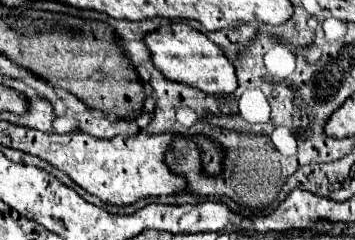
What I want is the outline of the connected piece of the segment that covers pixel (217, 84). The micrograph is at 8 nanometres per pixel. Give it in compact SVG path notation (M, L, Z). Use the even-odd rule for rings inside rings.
M168 23L166 31L158 29L154 33L146 35L146 45L152 51L152 63L158 71L162 71L168 79L192 85L204 93L212 95L230 95L238 87L236 69L230 63L230 59L224 55L224 51L212 43L206 35L192 29L186 23Z

